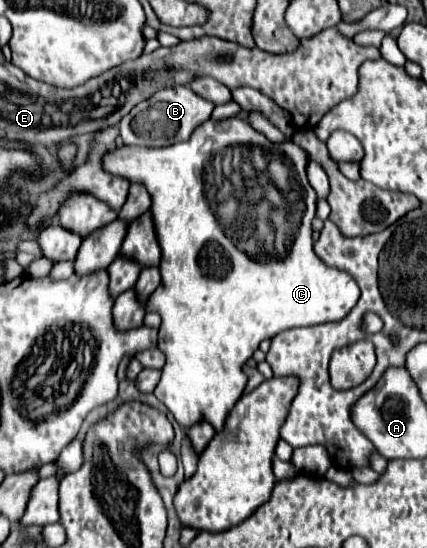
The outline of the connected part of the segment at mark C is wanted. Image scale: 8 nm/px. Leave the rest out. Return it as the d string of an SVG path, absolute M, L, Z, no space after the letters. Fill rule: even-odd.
M207 120L187 142L167 148L119 146L103 158L109 174L129 178L131 184L143 182L151 196L149 210L161 246L161 286L149 296L147 306L149 312L157 312L163 318L159 350L165 352L167 358L155 396L171 410L183 428L193 426L201 418L207 418L215 430L223 428L225 416L241 398L247 382L241 366L253 356L261 340L295 326L337 322L345 318L359 300L355 280L337 268L325 266L313 250L311 220L316 214L317 195L307 178L308 155L293 141L292 146L282 146L282 154L295 168L295 179L303 188L307 210L289 254L265 264L255 262L237 250L221 230L203 194L205 158L199 148L235 144L263 147L265 142L265 136L253 130L247 120ZM309 198L313 198L315 206L307 204Z

